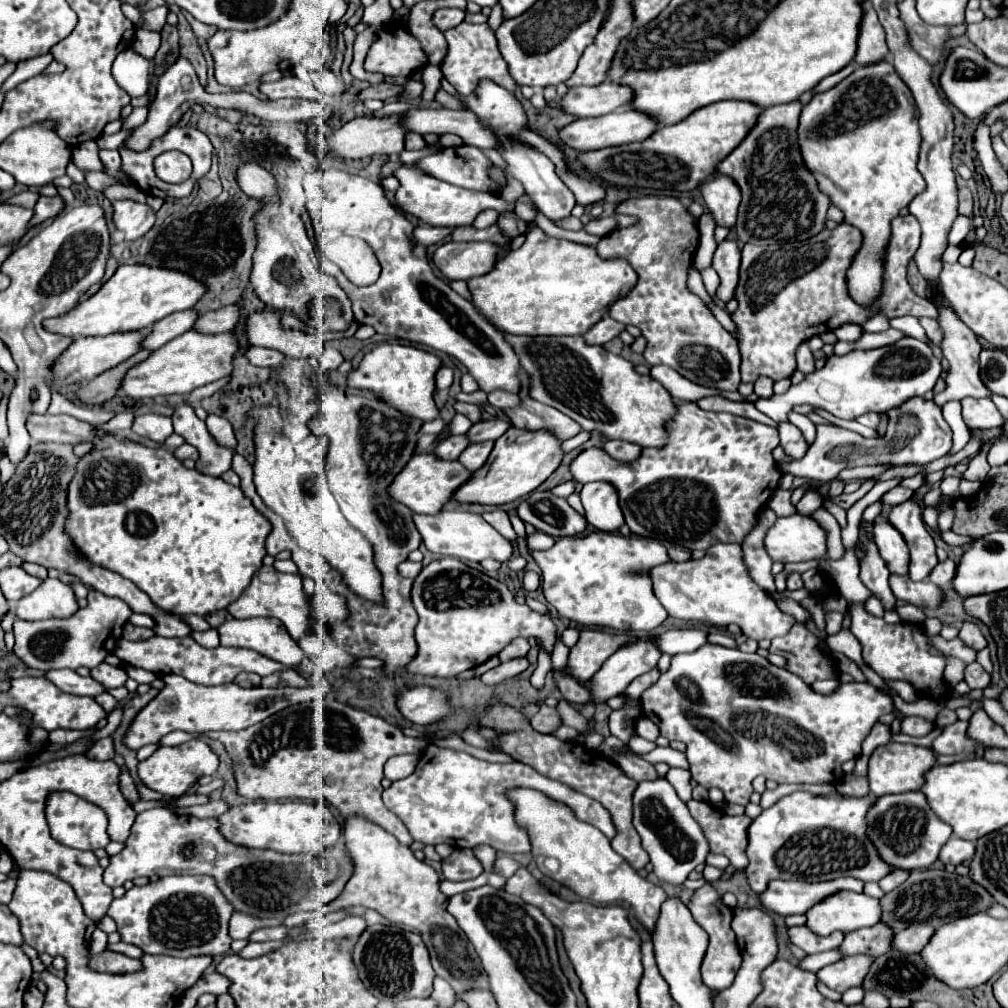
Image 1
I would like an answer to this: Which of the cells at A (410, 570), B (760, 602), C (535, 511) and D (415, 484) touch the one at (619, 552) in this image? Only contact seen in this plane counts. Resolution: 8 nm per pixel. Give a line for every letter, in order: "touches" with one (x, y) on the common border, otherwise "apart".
A: apart
B: touches (653, 590)
C: touches (572, 536)
D: apart

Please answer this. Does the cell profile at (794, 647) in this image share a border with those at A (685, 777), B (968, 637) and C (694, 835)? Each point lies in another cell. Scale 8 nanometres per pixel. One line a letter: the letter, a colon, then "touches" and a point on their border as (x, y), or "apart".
A: apart
B: apart
C: apart

